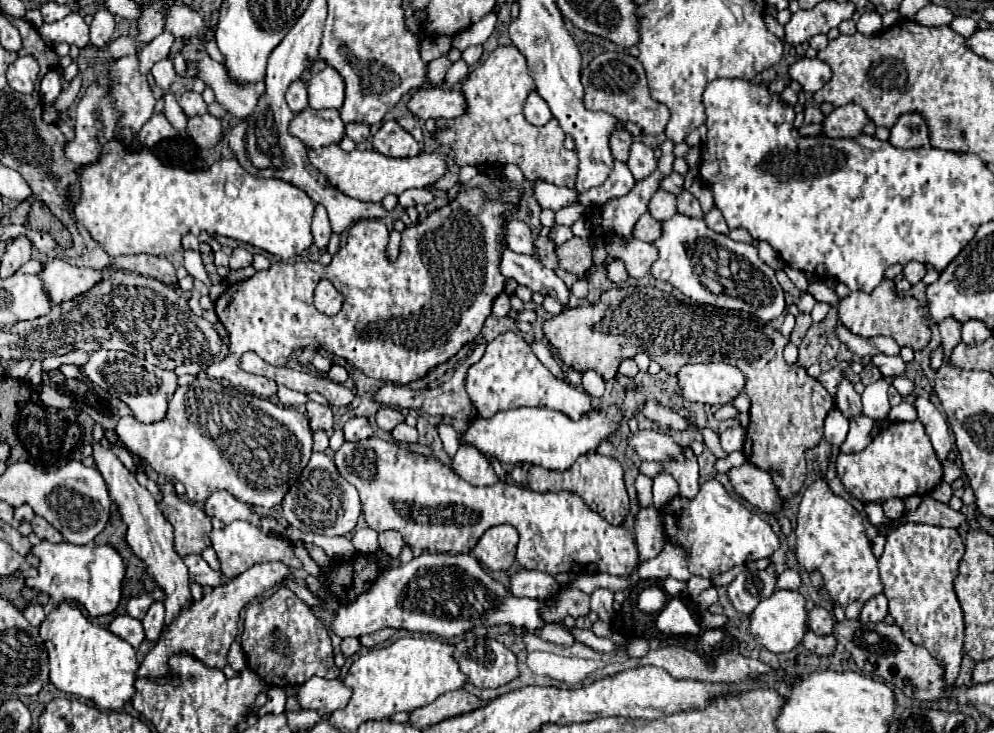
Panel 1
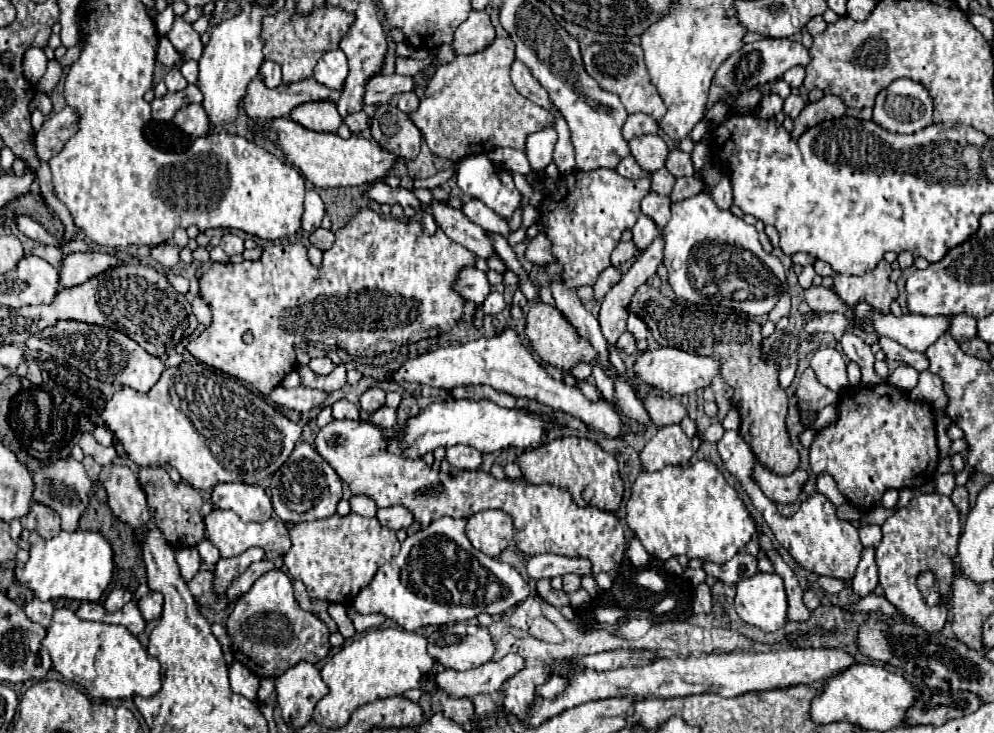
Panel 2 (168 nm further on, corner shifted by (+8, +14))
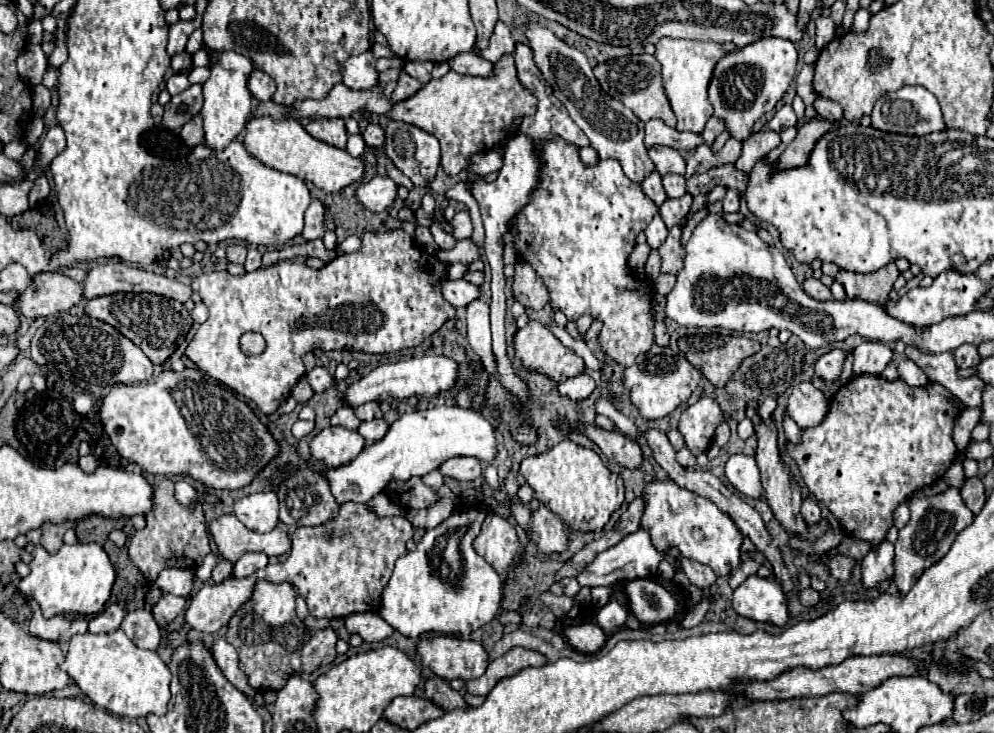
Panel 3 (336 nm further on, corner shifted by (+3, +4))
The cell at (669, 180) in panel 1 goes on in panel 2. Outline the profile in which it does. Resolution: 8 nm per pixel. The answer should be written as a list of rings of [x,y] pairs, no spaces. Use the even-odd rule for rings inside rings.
[[[679,148],[669,154],[669,162],[665,166],[677,178],[679,176],[693,176],[693,160],[691,160],[691,154],[687,154],[687,152],[679,150]]]

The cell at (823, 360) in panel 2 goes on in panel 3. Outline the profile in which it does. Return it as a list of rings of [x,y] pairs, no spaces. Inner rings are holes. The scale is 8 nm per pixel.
[[[832,350],[816,360],[816,376],[822,378],[824,382],[832,384],[838,382],[842,376],[842,366],[844,366],[844,352],[842,350]]]

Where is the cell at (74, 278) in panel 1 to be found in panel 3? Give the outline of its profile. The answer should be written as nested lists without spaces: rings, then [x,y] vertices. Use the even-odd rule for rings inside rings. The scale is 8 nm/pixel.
[[[108,262],[108,264],[98,264],[94,268],[90,268],[86,282],[82,284],[84,290],[84,298],[92,300],[96,296],[104,296],[104,294],[114,294],[114,292],[152,292],[152,294],[160,294],[166,298],[174,298],[178,302],[186,302],[192,296],[192,288],[178,282],[176,278],[168,278],[164,274],[154,274],[136,266],[130,266],[126,262]]]

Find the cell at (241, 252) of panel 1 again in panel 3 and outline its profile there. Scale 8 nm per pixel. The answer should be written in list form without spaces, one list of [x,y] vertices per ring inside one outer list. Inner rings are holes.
[[[232,244],[226,248],[226,256],[230,262],[236,262],[236,264],[244,264],[246,260],[246,248],[240,246],[240,244]]]

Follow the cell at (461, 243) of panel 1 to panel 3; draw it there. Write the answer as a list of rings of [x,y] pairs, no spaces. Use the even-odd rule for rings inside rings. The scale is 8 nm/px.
[[[390,230],[366,232],[366,236],[362,236],[360,250],[334,258],[318,272],[312,272],[312,268],[298,260],[280,260],[266,270],[246,272],[242,276],[230,276],[228,272],[200,274],[192,280],[192,290],[200,292],[210,316],[188,344],[186,356],[214,380],[256,402],[264,414],[272,414],[290,396],[296,382],[306,374],[302,368],[302,356],[306,352],[320,348],[324,352],[348,350],[366,354],[388,354],[402,348],[418,346],[444,322],[452,320],[456,308],[442,296],[442,282],[446,282],[448,278],[448,264],[438,260],[438,256],[434,264],[430,262],[426,252],[416,246],[410,234],[406,234],[404,230]],[[246,332],[258,332],[264,336],[266,350],[262,354],[254,356],[242,352],[240,336]]]

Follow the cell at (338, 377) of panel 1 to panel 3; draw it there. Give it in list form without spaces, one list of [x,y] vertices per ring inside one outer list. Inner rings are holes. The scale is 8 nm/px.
[[[316,366],[312,372],[306,374],[306,378],[308,378],[312,390],[318,392],[318,394],[320,394],[320,392],[326,392],[326,390],[332,386],[332,376],[330,376],[330,372],[328,372],[326,368],[322,368],[322,366]]]

